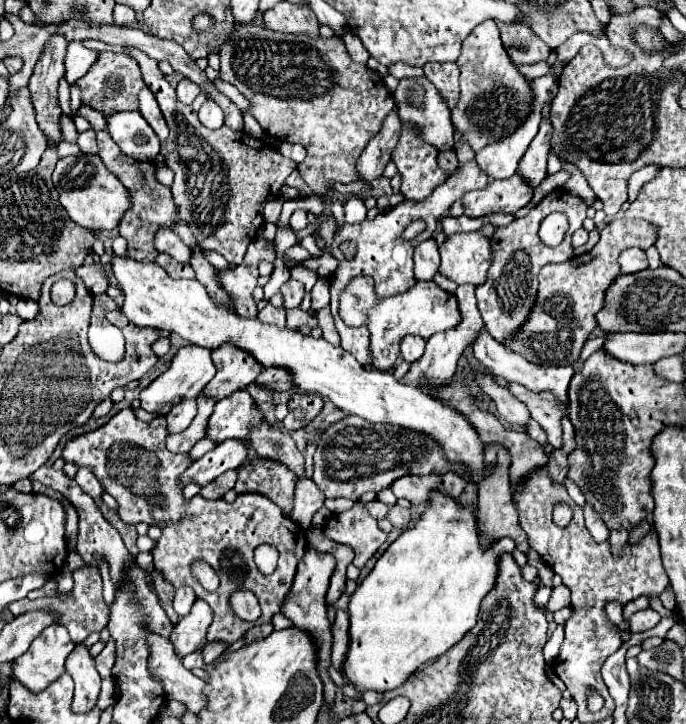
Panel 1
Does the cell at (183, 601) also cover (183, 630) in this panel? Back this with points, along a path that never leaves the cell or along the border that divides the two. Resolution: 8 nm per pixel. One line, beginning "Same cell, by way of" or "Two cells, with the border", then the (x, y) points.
Two cells, with the border (181, 618), (190, 613), (192, 605), (197, 601), (197, 598)

